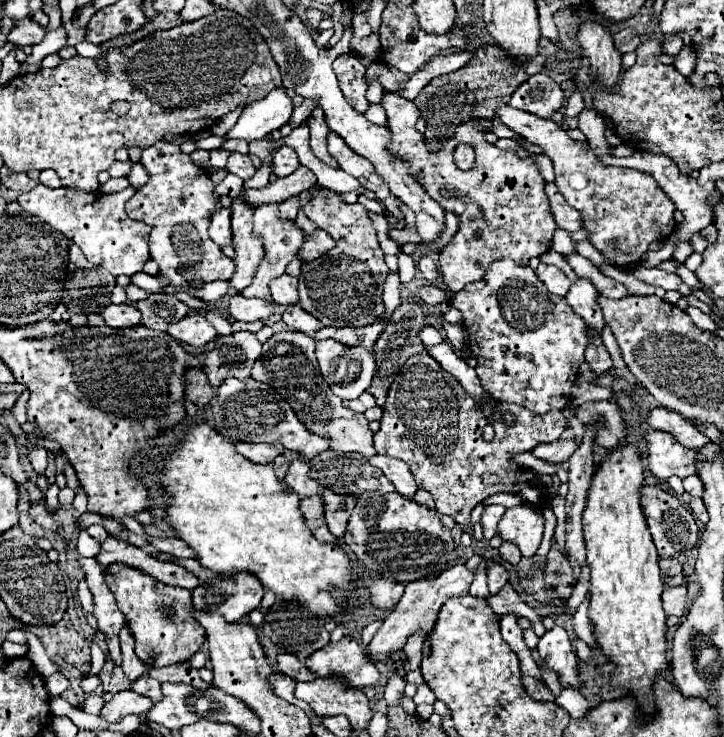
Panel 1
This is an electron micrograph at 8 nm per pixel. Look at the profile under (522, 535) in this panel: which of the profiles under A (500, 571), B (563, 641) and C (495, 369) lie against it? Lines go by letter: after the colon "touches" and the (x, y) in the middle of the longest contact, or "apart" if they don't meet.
A: apart
B: apart
C: apart

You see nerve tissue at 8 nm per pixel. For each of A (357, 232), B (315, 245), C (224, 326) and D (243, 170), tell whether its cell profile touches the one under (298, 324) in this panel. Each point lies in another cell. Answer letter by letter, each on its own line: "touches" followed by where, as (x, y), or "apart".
A: touches (311, 314)
B: apart
C: apart
D: apart

